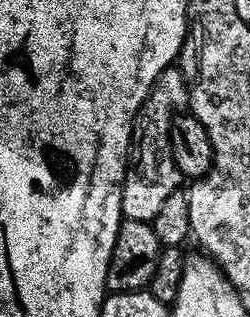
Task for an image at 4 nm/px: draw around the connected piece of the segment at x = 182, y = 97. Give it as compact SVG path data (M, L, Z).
M180 67L165 68L159 78L155 78L143 106L133 120L133 139L129 142L125 178L121 181L121 215L124 219L151 222L159 214L167 198L182 187L183 177L175 166L169 135L175 110L185 110L188 106L189 91Z

